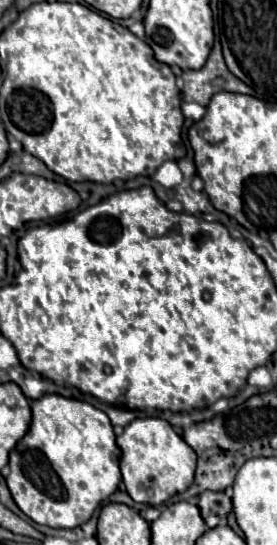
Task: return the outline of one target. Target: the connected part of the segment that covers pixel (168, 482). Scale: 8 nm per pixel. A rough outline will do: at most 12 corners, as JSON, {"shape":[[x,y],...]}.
{"shape":[[161,418],[117,444],[135,502],[157,506],[193,484],[197,454]]}

